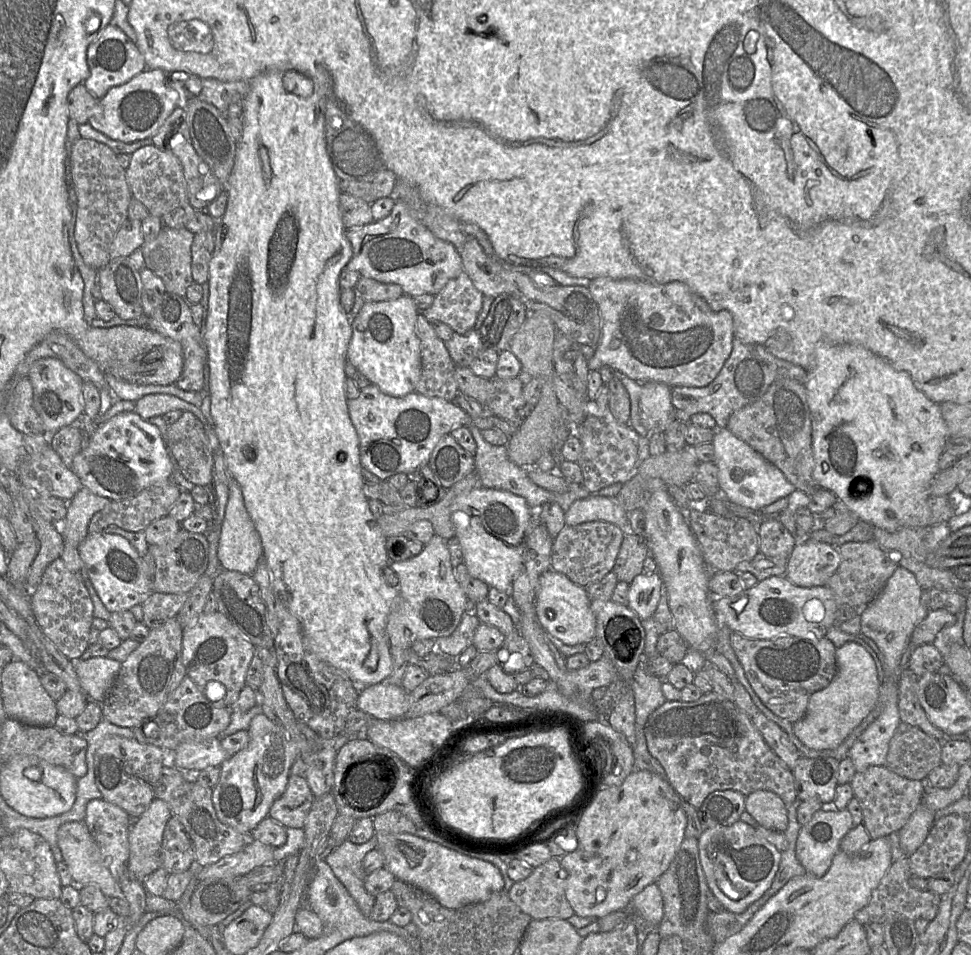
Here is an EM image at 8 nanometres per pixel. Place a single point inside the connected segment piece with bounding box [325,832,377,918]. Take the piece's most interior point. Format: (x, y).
(345, 861)

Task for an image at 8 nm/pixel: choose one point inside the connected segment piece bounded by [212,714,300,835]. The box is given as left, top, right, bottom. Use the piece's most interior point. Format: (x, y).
(250, 781)

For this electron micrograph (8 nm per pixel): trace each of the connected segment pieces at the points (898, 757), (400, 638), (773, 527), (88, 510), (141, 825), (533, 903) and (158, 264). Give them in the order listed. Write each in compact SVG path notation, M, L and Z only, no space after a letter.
M900 721L884 766L901 777L921 781L942 764L941 749L942 741Z
M434 534L420 554L399 562L388 561L399 577L399 592L388 615L386 632L392 658L392 672L384 682L401 685L408 665L406 650L416 640L449 636L458 626L467 597L454 575L447 540Z
M767 517L760 525L756 526L760 552L770 557L789 558L796 546L796 541L779 519Z
M82 487L68 502L66 517L58 525L64 543L78 546L88 534L88 525L93 515L110 502L111 499L98 496L87 487Z
M154 798L130 828L128 871L141 882L160 868L163 834L171 816L168 803Z
M552 858L534 868L524 880L514 882L508 895L510 899L532 920L558 918L567 920L575 915L565 895L566 871L560 865L560 859Z
M163 226L157 236L145 241L141 247L146 268L162 279L166 292L180 297L186 296L187 288L194 282L191 271L191 246L194 235L185 227L175 229Z

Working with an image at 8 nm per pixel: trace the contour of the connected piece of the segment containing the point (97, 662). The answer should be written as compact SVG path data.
M107 657L72 660L82 691L88 701L102 703L106 698L121 663Z

